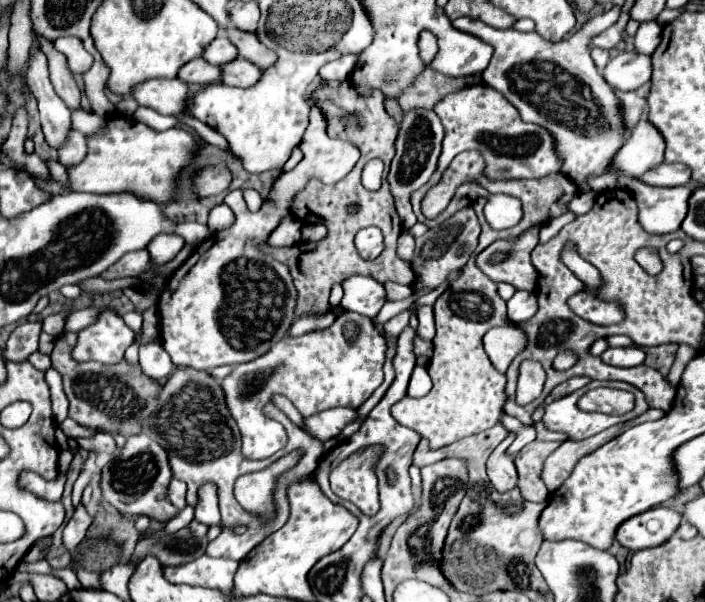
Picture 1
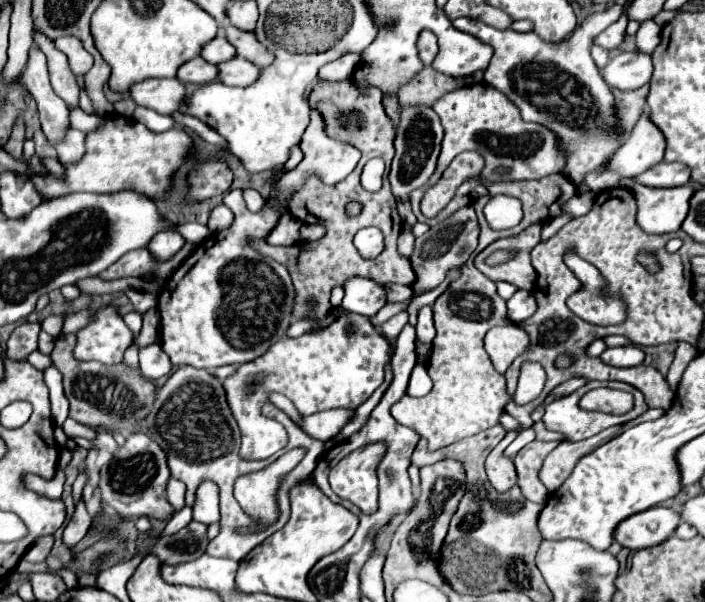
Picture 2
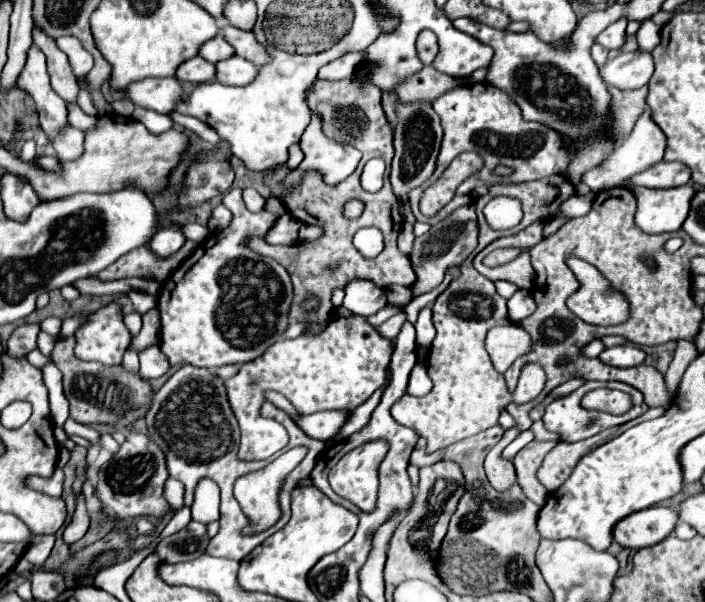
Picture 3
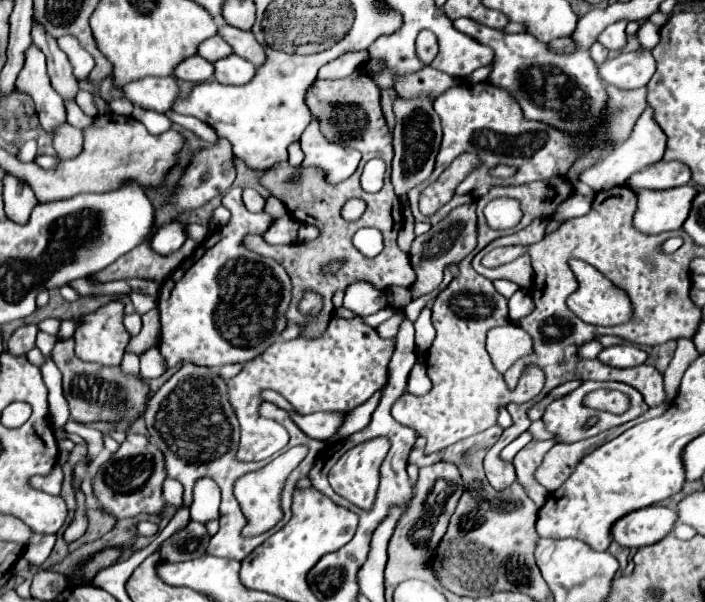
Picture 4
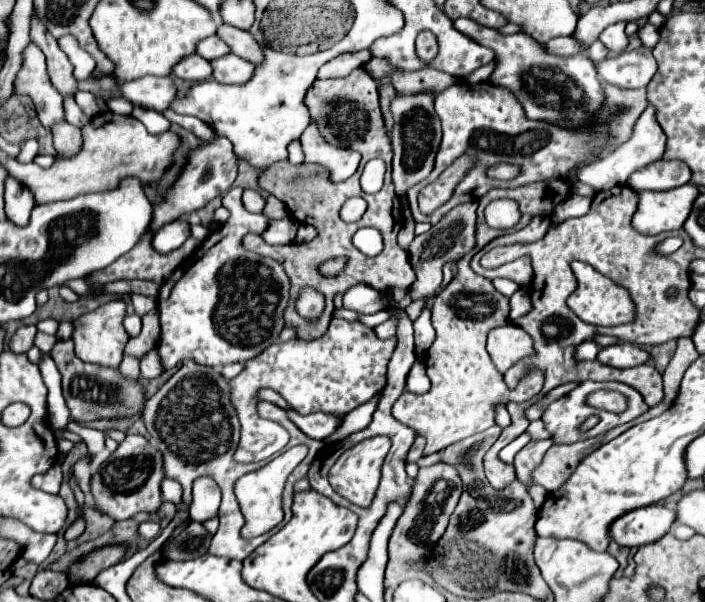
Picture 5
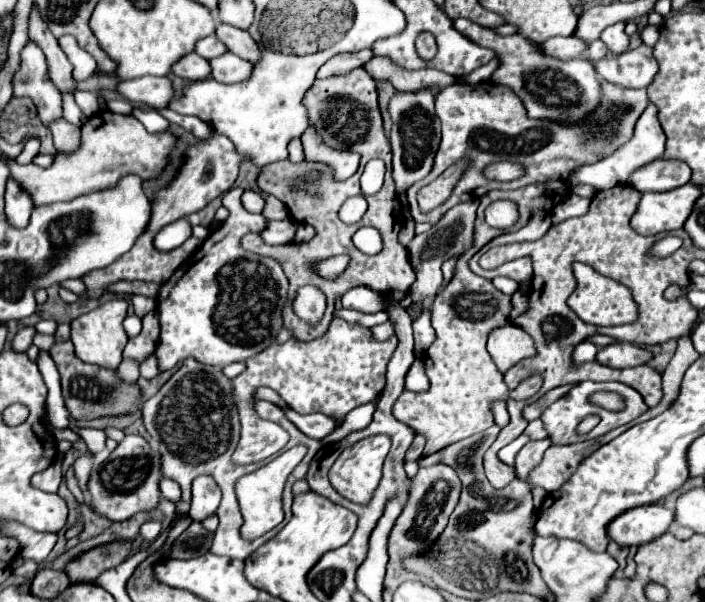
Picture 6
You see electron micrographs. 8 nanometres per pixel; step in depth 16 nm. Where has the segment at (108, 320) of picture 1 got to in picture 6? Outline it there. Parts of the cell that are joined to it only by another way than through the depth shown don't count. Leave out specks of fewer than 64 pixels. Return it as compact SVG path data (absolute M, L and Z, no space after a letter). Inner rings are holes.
M116 298L116 300L110 300L102 306L98 306L96 310L82 314L76 320L70 322L70 328L72 328L70 340L76 348L76 356L82 362L96 364L96 366L102 366L102 368L112 368L112 370L118 368L118 364L122 362L122 350L128 342L124 328L122 328L122 322L126 318L126 310L128 310L128 302L124 298Z

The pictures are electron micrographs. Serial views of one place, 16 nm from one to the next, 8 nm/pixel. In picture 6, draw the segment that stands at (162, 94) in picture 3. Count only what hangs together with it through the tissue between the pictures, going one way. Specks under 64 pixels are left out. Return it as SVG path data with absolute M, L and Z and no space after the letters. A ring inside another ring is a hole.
M142 76L134 80L120 80L116 84L116 90L134 102L146 102L154 108L168 106L172 98L172 84L168 78L156 78L156 76Z

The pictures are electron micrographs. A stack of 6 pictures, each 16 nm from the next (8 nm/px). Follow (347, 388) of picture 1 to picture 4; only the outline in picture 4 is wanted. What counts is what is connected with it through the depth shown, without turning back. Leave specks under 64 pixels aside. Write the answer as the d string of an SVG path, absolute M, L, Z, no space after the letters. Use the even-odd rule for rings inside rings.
M332 318L328 330L322 336L310 338L310 340L308 338L294 338L294 340L288 340L288 342L276 342L270 348L266 348L260 356L248 360L244 364L242 372L228 380L230 400L232 400L232 406L234 406L236 416L240 420L240 430L242 430L236 460L240 460L240 462L266 460L266 458L272 458L276 452L284 450L284 446L286 446L286 430L276 432L276 428L278 428L276 424L270 424L270 420L264 420L264 418L258 416L260 390L270 388L270 390L276 390L276 392L284 394L284 398L288 398L288 402L294 406L294 410L298 414L312 414L312 412L348 414L356 406L370 400L374 396L374 392L384 388L386 372L388 372L388 360L394 352L394 346L396 346L394 338L392 340L380 340L376 336L374 328L366 326L360 318L354 318L354 320Z

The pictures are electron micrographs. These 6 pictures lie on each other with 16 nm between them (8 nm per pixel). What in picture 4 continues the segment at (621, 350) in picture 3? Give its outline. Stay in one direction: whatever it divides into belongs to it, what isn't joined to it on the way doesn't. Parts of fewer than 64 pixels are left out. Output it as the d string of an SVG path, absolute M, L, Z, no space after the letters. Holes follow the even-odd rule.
M630 342L604 348L598 356L598 360L602 364L614 366L614 368L632 368L632 366L642 364L646 358L648 358L648 354L642 348L638 348L636 344L630 344Z

